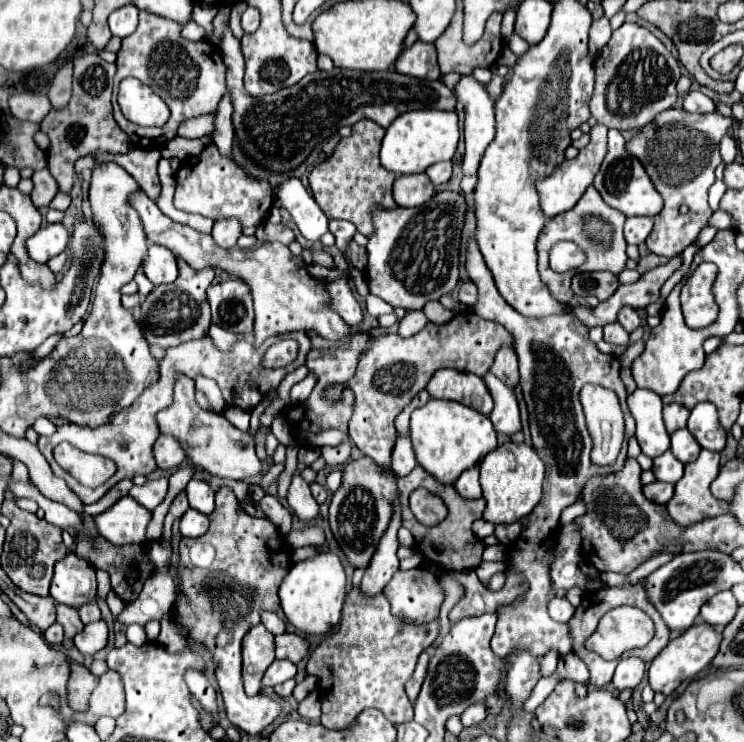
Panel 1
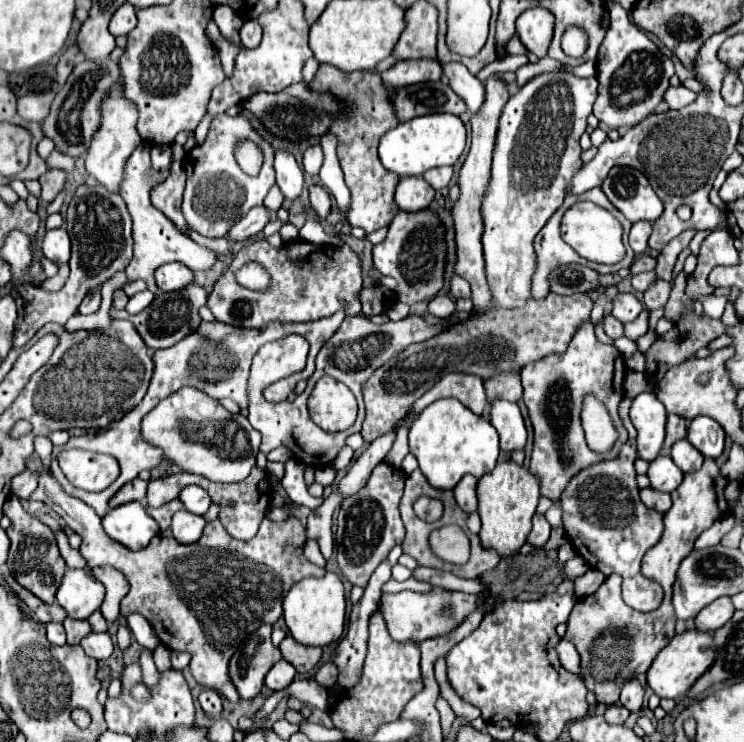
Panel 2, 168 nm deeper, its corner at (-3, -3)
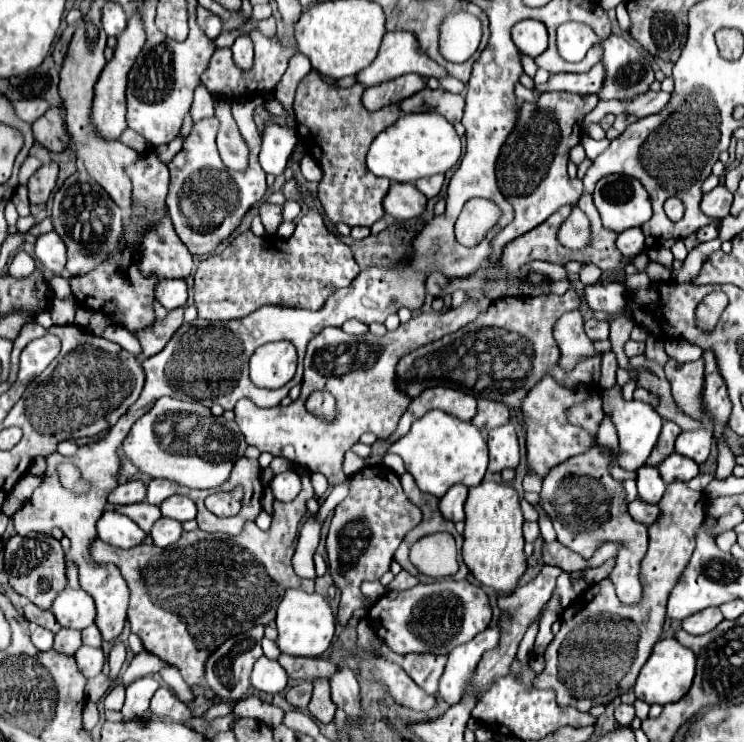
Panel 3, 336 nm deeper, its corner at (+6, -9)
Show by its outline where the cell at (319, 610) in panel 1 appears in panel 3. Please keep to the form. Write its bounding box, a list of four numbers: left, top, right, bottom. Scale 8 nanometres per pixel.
[277,589,335,657]

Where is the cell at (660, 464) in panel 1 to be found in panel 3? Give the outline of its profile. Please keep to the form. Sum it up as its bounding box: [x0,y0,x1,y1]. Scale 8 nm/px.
[637,467,665,503]

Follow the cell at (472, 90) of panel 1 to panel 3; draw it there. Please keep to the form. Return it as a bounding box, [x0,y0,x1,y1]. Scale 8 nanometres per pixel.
[355,31,447,89]

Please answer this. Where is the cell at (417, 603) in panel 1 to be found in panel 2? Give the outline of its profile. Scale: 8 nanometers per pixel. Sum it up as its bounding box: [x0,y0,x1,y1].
[382,587,476,641]

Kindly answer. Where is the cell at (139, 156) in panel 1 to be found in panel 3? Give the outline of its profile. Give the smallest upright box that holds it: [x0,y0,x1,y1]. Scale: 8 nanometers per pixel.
[141,215,191,279]

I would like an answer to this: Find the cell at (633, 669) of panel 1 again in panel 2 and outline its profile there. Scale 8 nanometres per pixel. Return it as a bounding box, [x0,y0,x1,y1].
[620,677,644,711]

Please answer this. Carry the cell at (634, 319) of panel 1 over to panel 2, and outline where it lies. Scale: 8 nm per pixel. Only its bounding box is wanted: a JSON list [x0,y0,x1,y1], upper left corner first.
[612,293,642,323]

